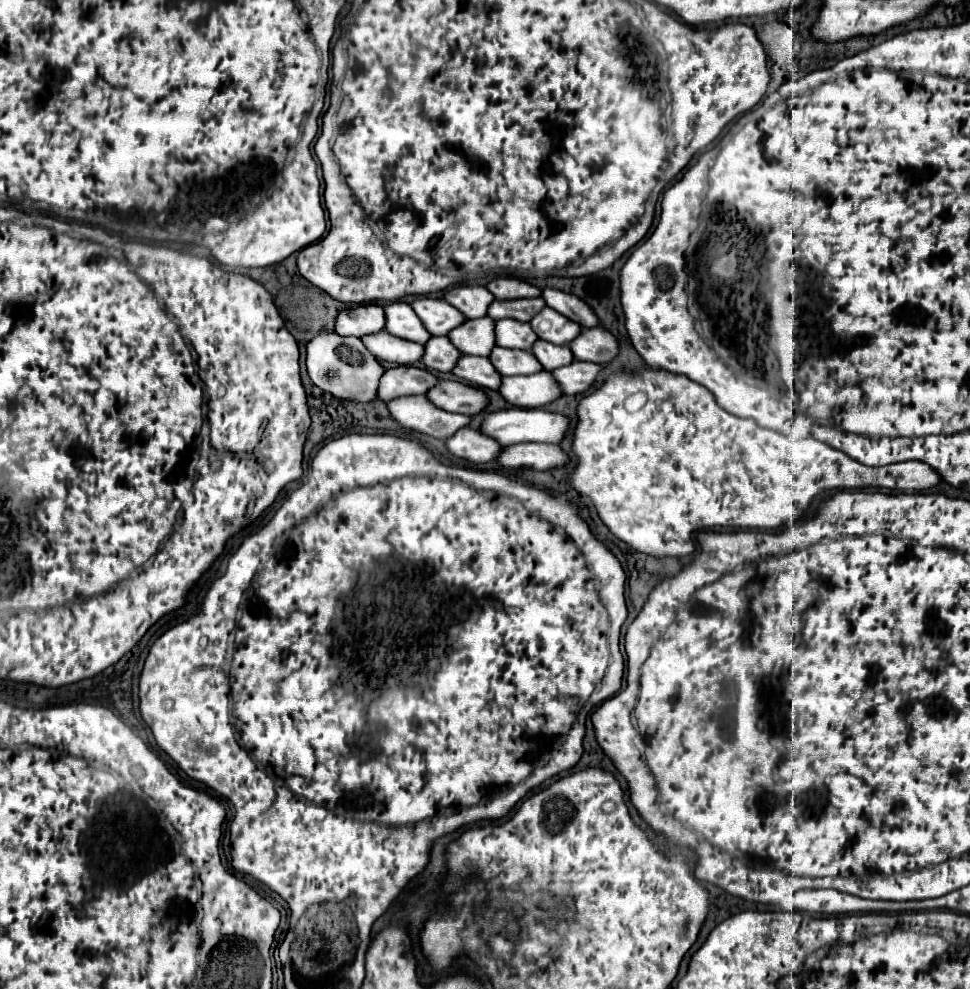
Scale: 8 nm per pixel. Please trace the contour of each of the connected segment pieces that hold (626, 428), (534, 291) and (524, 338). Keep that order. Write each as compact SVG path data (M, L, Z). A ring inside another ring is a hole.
M648 368L644 372L638 374L614 374L610 376L596 392L592 392L590 396L586 396L580 406L578 406L578 428L574 432L574 454L578 456L578 464L576 470L570 476L570 484L574 490L578 490L580 494L590 496L590 500L594 502L598 516L602 518L602 522L612 530L612 534L616 534L620 540L624 540L628 546L632 546L638 552L644 554L652 554L658 558L664 556L686 556L692 554L696 548L696 540L694 540L694 532L698 530L706 530L706 528L714 528L714 526L738 526L738 528L760 528L760 530L774 530L780 528L784 524L795 523L803 520L808 515L808 510L814 498L820 498L824 494L836 492L836 490L858 490L858 488L888 488L888 490L896 490L896 492L920 492L920 490L928 490L932 486L936 486L940 482L940 476L928 468L928 464L922 462L902 462L902 464L890 464L890 466L882 466L882 468L870 468L864 464L858 464L856 460L850 460L850 456L814 440L814 438L806 438L806 440L792 440L786 438L774 430L766 430L760 428L754 420L750 418L738 418L726 410L722 410L712 392L708 392L704 386L688 380L686 376L674 376L674 374L662 374L660 370ZM644 390L648 394L648 402L644 404L644 408L640 408L638 412L628 412L624 408L624 400L630 394L636 394Z
M498 278L486 286L496 300L516 300L516 298L538 298L542 294L540 288L526 284L516 278Z
M498 320L496 322L496 344L502 348L520 348L530 350L538 336L528 322L518 320Z

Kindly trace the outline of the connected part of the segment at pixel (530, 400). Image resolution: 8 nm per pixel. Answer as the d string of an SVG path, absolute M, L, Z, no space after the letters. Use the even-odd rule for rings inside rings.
M542 370L532 376L502 378L500 394L518 408L542 408L560 398L562 388L558 388L558 380L554 380L548 370Z

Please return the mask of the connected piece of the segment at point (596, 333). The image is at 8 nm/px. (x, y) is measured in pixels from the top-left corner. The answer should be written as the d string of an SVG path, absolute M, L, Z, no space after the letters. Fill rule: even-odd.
M584 328L580 336L570 344L576 360L588 360L598 364L612 362L618 354L618 340L604 328Z

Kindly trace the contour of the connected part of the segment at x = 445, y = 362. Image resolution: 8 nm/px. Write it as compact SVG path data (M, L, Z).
M434 336L426 344L426 352L424 352L422 364L428 370L450 372L450 368L454 368L454 364L458 364L460 356L462 356L462 352L458 352L458 348L454 348L450 338Z

